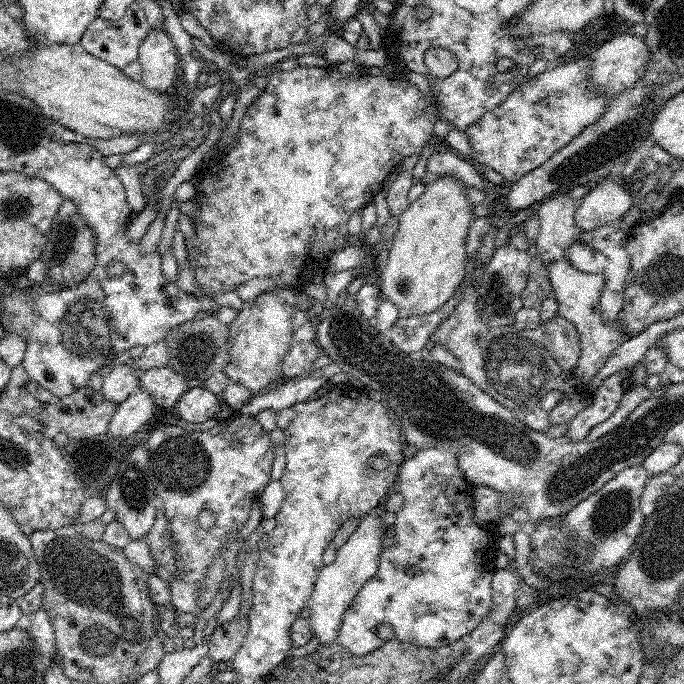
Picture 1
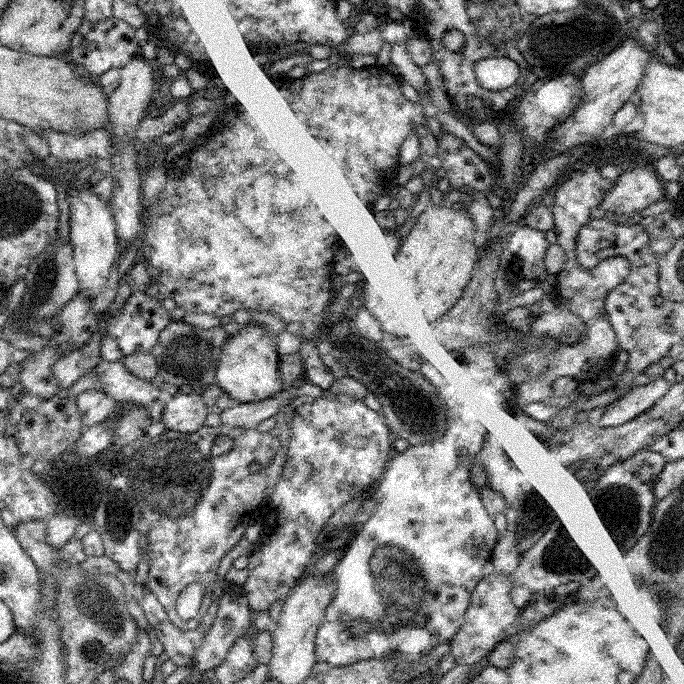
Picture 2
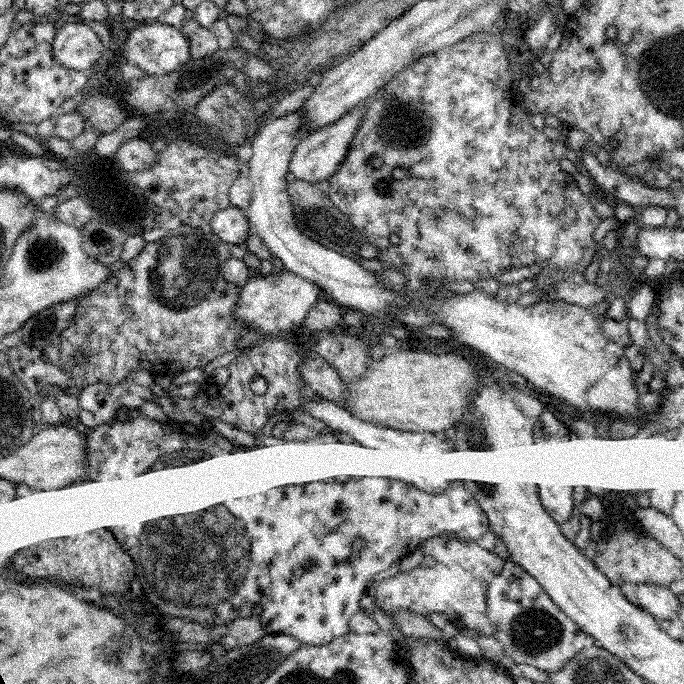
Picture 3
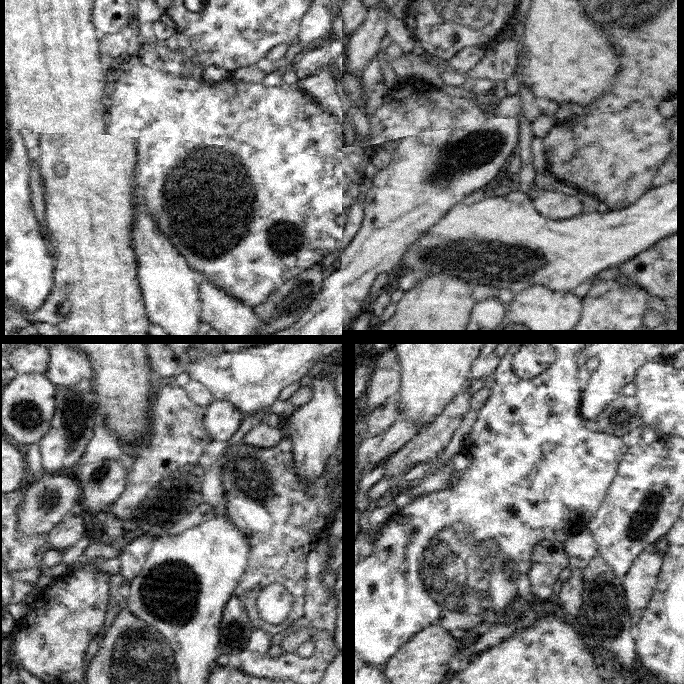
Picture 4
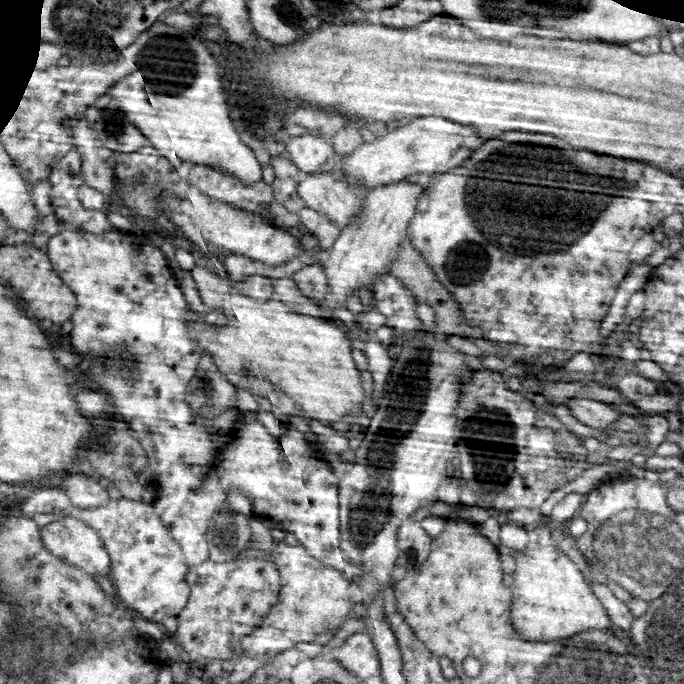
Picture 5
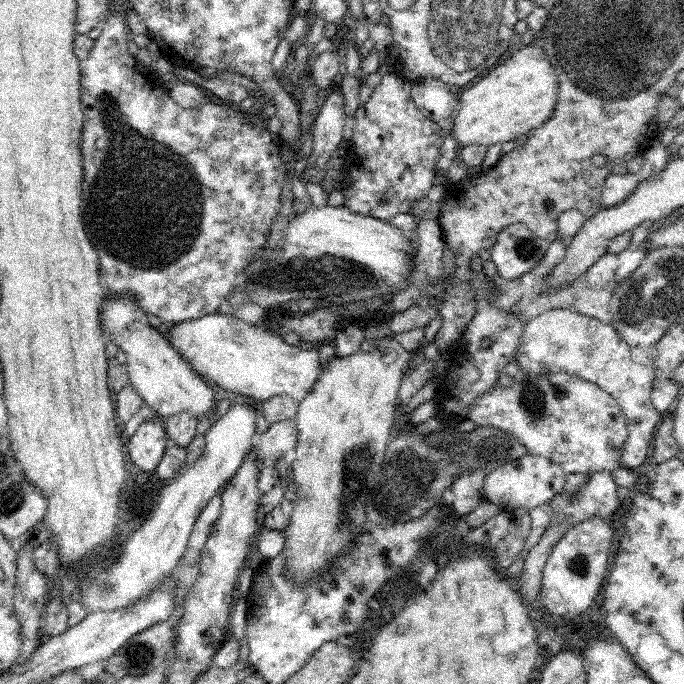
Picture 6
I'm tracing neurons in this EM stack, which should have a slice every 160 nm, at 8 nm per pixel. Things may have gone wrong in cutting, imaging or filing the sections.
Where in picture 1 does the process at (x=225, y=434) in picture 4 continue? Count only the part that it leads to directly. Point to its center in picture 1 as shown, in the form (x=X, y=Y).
(x=199, y=406)

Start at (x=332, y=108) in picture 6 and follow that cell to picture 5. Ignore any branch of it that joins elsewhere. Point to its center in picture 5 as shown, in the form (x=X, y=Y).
(x=595, y=414)

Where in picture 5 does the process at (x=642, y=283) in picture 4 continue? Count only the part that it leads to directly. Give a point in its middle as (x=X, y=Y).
(x=356, y=654)

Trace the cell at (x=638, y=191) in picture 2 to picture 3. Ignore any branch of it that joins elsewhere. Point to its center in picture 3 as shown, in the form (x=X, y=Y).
(x=660, y=602)

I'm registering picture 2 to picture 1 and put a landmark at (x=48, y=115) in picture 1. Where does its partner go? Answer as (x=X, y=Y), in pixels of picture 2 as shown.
(x=35, y=124)

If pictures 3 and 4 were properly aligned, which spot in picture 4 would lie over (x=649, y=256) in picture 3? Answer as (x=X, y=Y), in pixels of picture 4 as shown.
(x=388, y=31)

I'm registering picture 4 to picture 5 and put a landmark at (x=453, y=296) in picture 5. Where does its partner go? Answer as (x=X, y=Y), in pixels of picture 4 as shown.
(x=315, y=243)

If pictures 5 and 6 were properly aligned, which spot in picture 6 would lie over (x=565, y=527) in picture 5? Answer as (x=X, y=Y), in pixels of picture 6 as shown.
(x=464, y=98)

